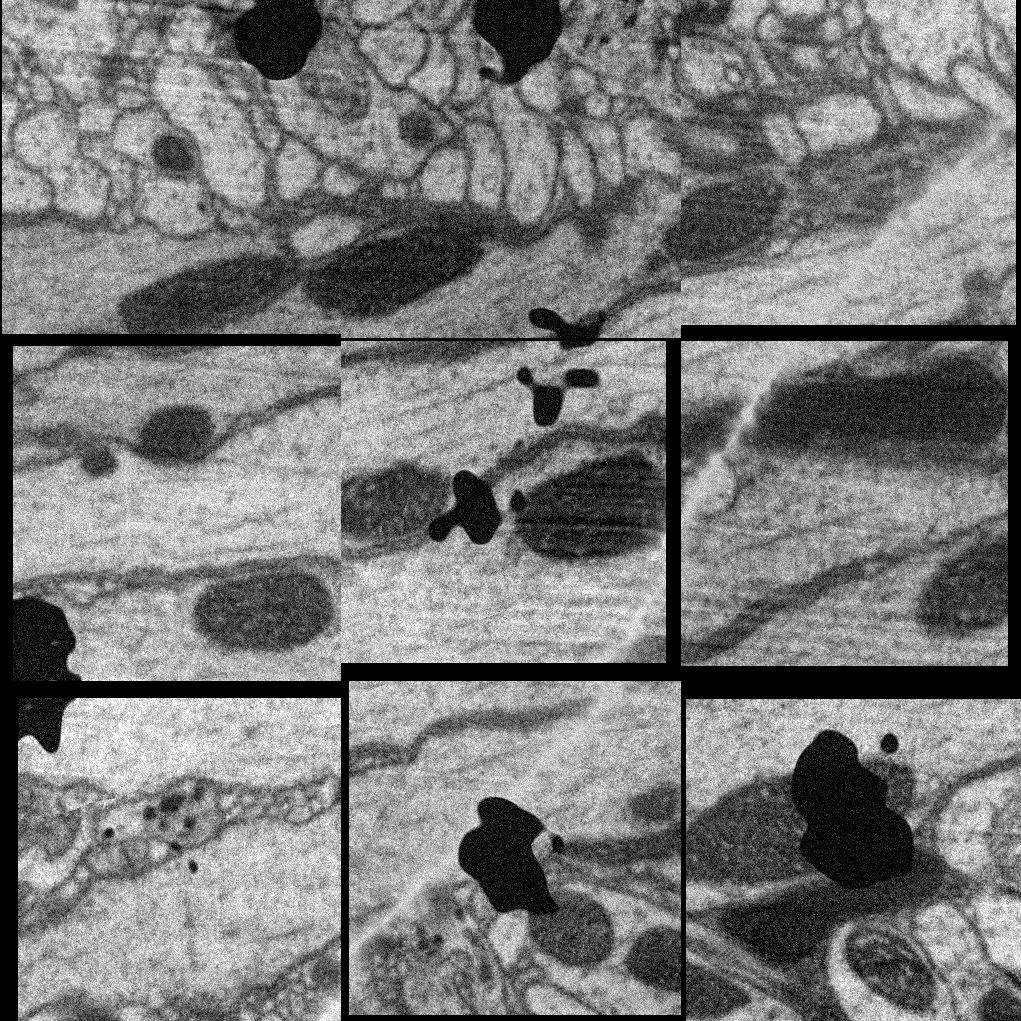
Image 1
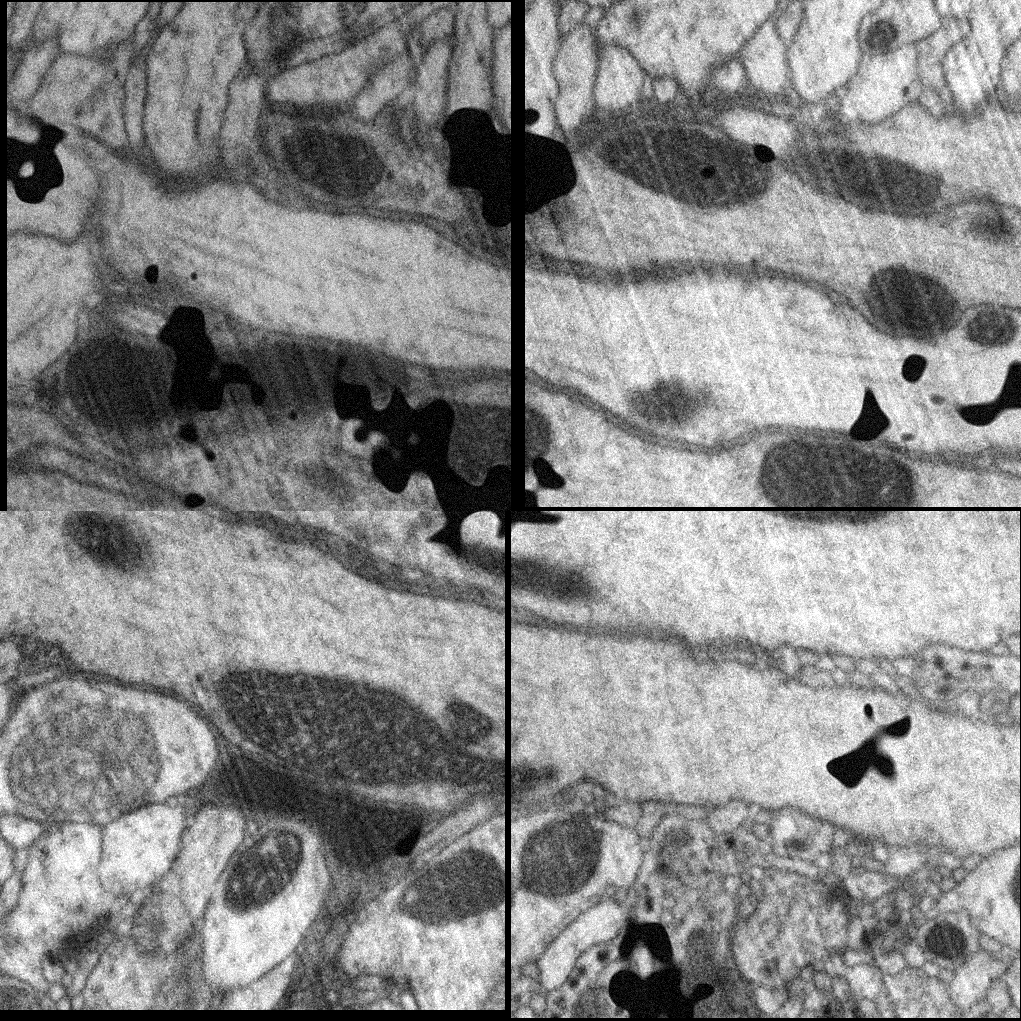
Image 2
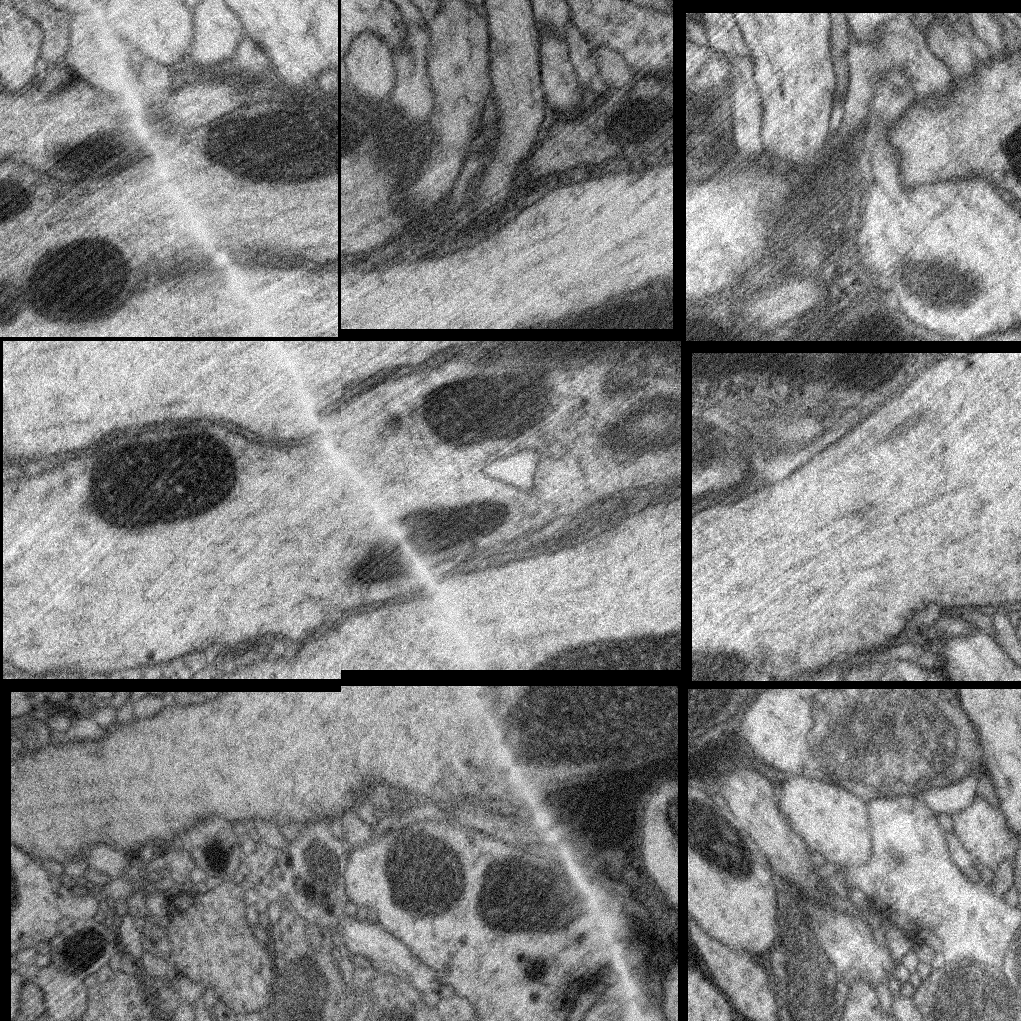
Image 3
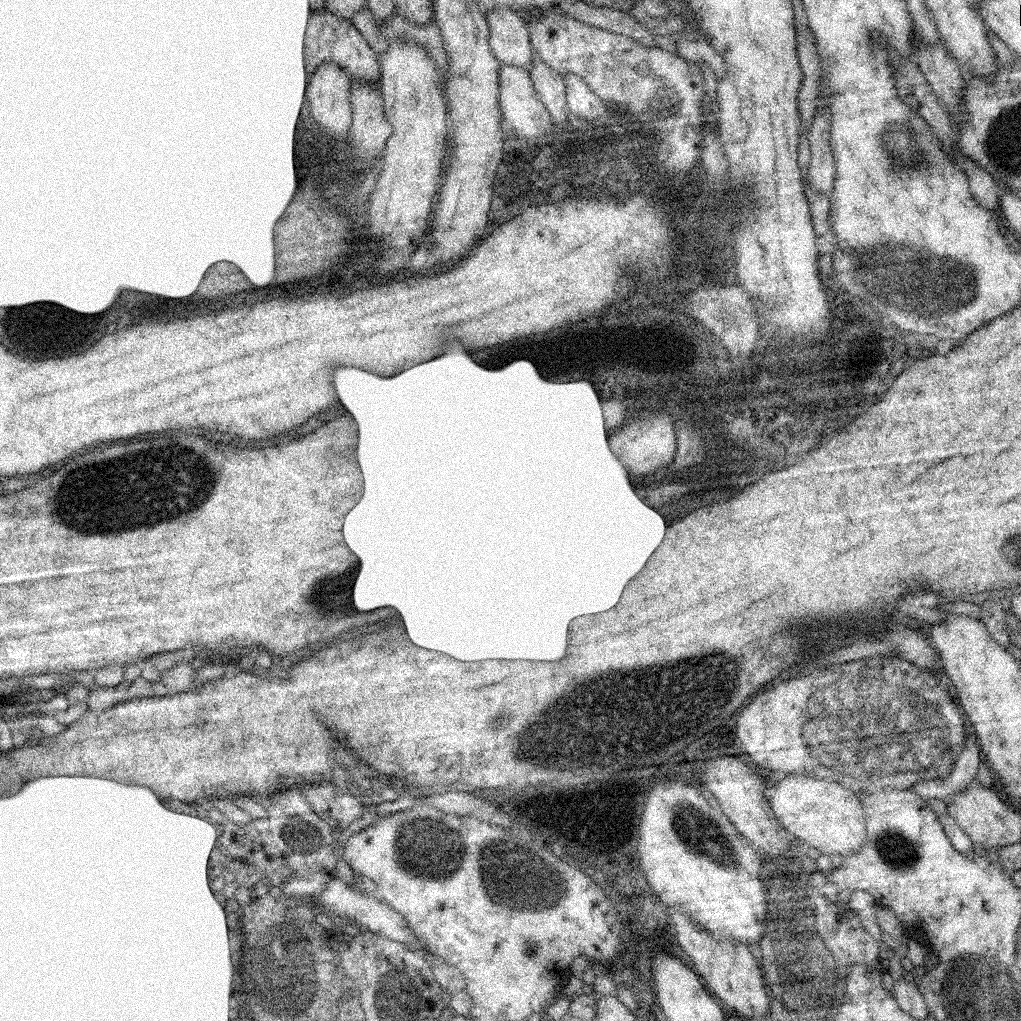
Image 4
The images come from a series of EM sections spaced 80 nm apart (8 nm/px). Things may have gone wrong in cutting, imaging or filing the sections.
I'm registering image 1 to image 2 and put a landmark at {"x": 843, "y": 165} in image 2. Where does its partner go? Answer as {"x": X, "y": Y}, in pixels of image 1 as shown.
{"x": 220, "y": 284}

